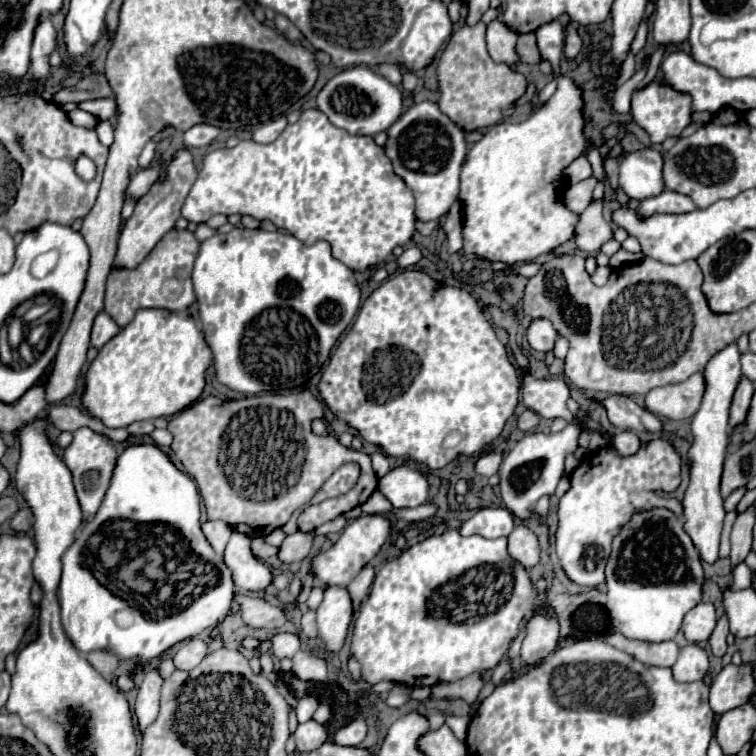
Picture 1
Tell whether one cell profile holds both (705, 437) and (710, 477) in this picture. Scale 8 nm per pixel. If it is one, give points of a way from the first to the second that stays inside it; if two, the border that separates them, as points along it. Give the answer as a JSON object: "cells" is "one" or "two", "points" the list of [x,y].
{"cells":"one","points":[[707,457]]}

